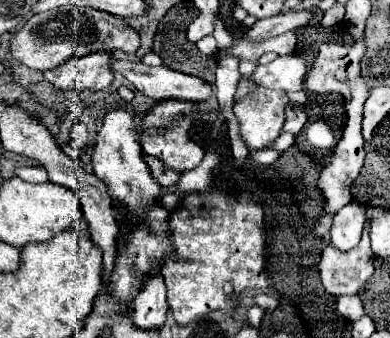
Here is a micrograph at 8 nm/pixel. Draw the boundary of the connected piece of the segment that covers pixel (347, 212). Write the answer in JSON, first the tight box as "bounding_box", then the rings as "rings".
{"bounding_box":[331,204,365,252],"rings":[[[347,204],[335,216],[331,224],[331,246],[341,252],[353,250],[363,232],[365,224],[365,208],[361,204]]]}

